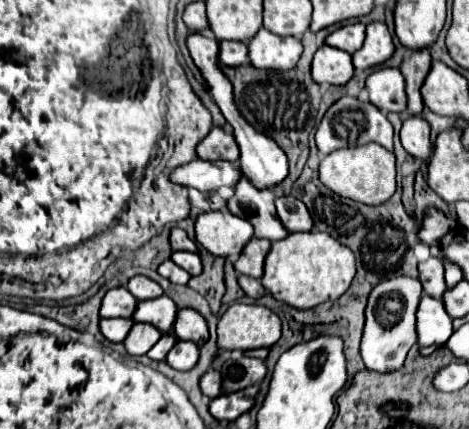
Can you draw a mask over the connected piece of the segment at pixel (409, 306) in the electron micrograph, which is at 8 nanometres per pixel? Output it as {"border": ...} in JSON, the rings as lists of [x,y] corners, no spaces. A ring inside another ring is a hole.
{"border":[[[407,276],[383,280],[371,290],[369,304],[365,310],[367,320],[361,340],[361,358],[367,370],[385,374],[385,372],[395,372],[403,366],[409,348],[417,342],[415,310],[421,294],[423,294],[421,282],[417,278],[407,278]]]}

